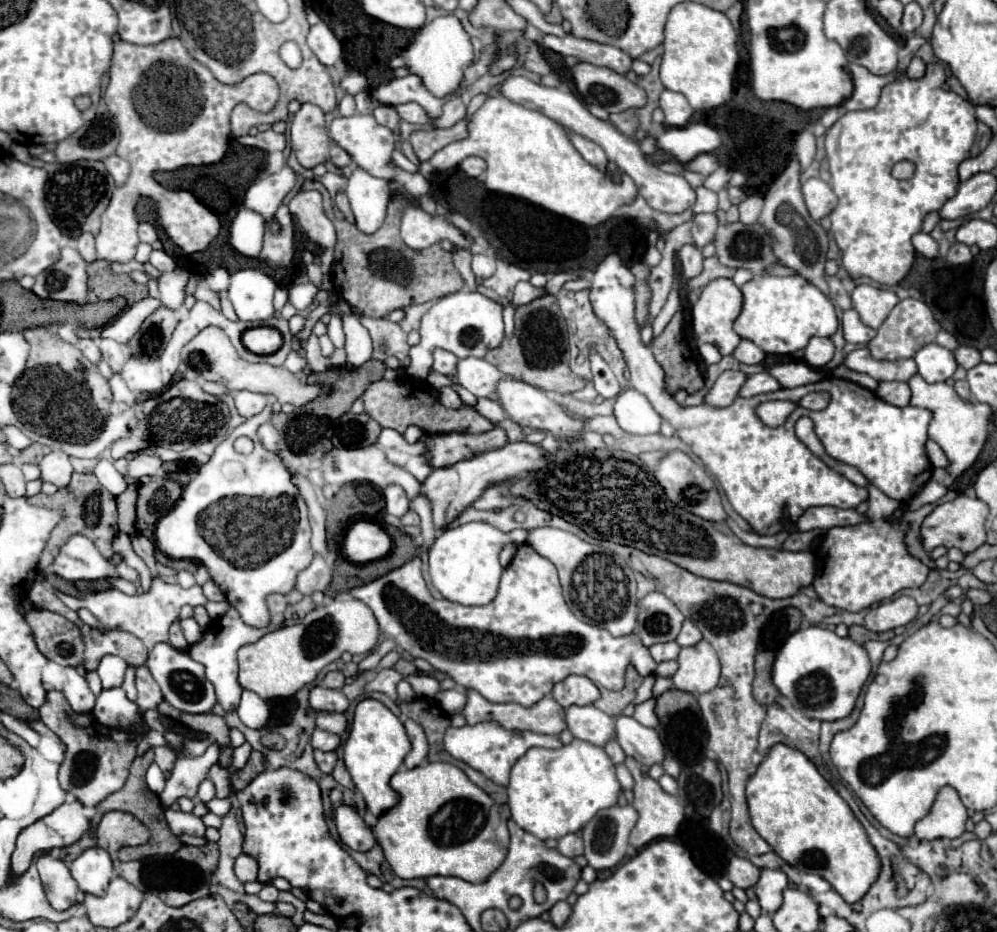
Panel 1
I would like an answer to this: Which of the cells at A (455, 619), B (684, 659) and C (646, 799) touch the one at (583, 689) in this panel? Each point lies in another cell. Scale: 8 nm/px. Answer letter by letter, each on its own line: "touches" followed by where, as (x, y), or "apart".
A: touches (575, 674)
B: apart
C: apart

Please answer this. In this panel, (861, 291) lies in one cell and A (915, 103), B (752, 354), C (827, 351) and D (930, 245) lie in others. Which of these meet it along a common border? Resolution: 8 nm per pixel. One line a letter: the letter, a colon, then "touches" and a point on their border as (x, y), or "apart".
A: touches (880, 285)
B: apart
C: apart
D: apart

